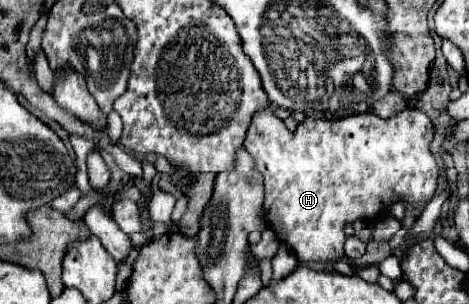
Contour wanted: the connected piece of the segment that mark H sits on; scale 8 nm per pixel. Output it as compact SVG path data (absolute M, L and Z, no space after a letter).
M410 106L392 118L380 118L376 114L358 114L340 120L306 118L294 132L286 130L272 108L266 108L254 114L244 148L254 158L254 168L264 180L264 214L268 228L294 250L300 262L312 262L342 258L346 228L356 220L374 220L382 212L388 212L396 202L402 202L408 208L426 208L436 196L440 178L436 158L430 152L432 140L432 120Z

